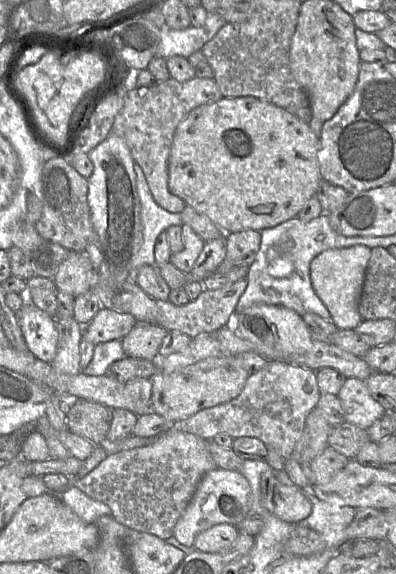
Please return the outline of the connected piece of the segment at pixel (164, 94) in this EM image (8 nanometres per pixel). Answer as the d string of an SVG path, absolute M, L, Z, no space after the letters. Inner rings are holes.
M195 77L183 83L170 78L149 88L129 86L124 106L115 117L111 134L124 139L132 158L143 170L155 202L168 212L181 213L186 207L186 203L168 188L168 160L176 128L192 110L222 97L215 80L208 78Z

